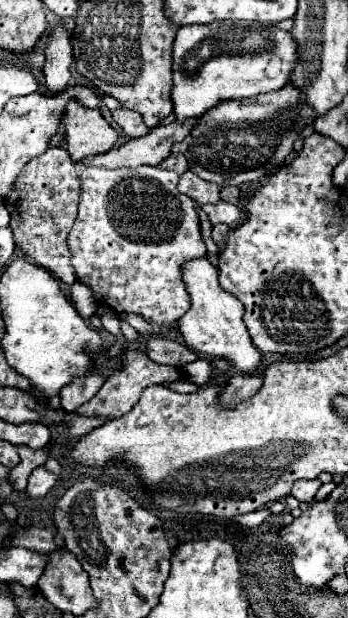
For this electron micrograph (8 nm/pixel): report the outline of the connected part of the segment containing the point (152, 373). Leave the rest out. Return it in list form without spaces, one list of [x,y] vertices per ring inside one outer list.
[[[125,350],[123,360],[121,360],[121,368],[115,370],[105,384],[101,386],[101,390],[85,404],[81,404],[77,408],[77,414],[81,416],[99,416],[99,418],[119,418],[125,416],[139,400],[139,394],[143,392],[143,388],[147,388],[149,384],[165,384],[165,382],[175,382],[175,380],[183,380],[185,374],[183,370],[175,368],[175,366],[163,366],[153,362],[145,352],[139,350]]]

